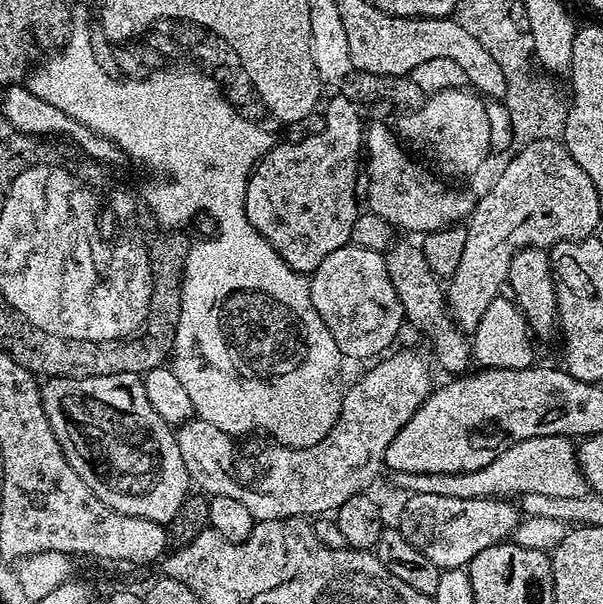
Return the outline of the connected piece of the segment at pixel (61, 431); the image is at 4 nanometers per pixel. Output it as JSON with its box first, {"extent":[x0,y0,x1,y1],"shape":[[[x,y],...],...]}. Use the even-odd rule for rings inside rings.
{"extent":[40,372,190,524],"shape":[[[122,372],[118,375],[94,376],[93,378],[49,378],[43,383],[40,395],[42,404],[46,408],[46,420],[50,420],[50,428],[58,440],[60,451],[66,456],[70,468],[74,468],[74,472],[78,472],[82,480],[86,480],[86,484],[94,492],[94,496],[102,500],[102,504],[114,508],[114,512],[122,512],[126,516],[138,516],[142,520],[154,520],[165,524],[174,520],[178,508],[182,508],[182,504],[188,499],[190,479],[186,472],[186,464],[182,464],[182,452],[178,452],[178,440],[173,427],[166,420],[162,420],[158,412],[154,412],[150,399],[146,396],[146,388],[141,375]]]}

